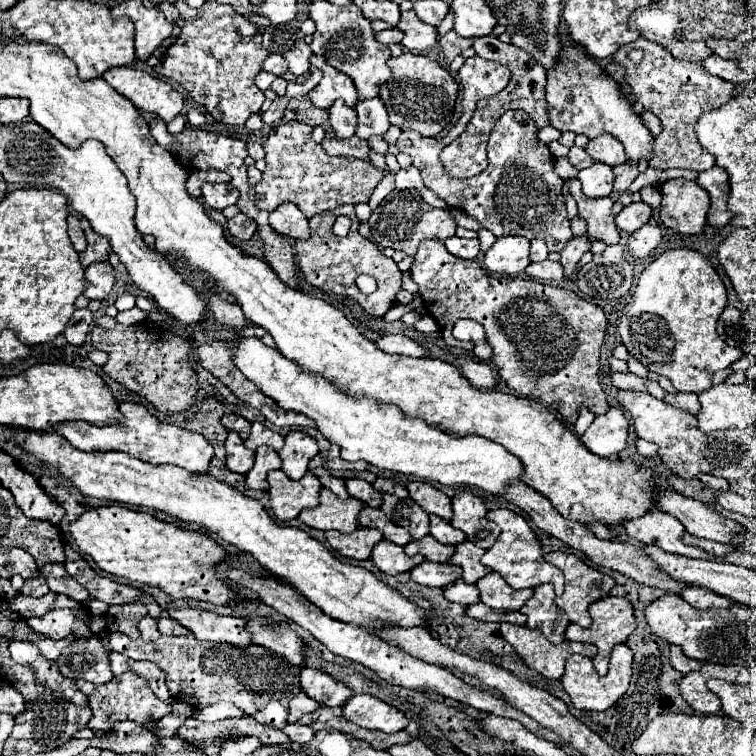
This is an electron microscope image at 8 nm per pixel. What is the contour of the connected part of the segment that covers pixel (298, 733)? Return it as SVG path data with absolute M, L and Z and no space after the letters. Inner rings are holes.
M294 722L284 728L284 734L294 742L310 742L314 736L314 730L310 726L302 726L300 722Z

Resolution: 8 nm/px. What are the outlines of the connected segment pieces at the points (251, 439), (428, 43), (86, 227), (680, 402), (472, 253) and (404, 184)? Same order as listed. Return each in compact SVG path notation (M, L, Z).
M254 422L252 424L252 432L250 432L250 436L248 436L248 440L244 444L250 450L256 450L260 446L270 446L272 450L278 452L284 446L284 436L280 436L274 430L268 430L262 422Z
M414 10L410 12L402 12L400 16L400 26L398 26L402 32L404 32L404 38L402 38L402 44L408 48L408 50L430 50L436 46L436 38L438 38L438 32L432 30L432 26L424 24Z
M82 220L82 230L84 230L86 240L88 240L86 252L80 254L82 266L88 268L92 262L104 262L104 260L108 260L108 248L110 248L108 238L96 234L96 232L92 230L92 226L90 226L86 220Z
M676 392L676 394L666 394L664 402L668 402L670 406L682 408L690 414L698 414L700 412L700 404L698 404L698 396L692 392Z
M452 236L448 238L446 242L446 250L452 254L452 256L460 256L460 258L466 258L466 260L474 260L480 252L480 246L478 246L478 240L472 238L458 238L458 236Z
M414 165L401 169L395 175L395 189L420 191L424 187L420 171Z

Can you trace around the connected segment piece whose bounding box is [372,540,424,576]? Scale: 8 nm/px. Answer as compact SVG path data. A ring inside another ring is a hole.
M382 540L374 546L372 550L372 564L388 574L388 576L394 576L394 574L400 574L400 572L408 572L412 570L416 564L420 564L424 558L420 556L406 556L404 550L388 540Z

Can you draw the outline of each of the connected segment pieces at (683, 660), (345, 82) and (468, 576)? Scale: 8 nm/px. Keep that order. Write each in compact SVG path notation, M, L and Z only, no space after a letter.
M670 646L670 662L680 674L688 674L688 672L694 672L694 670L702 668L702 662L696 662L696 660L684 656L678 646Z
M312 56L310 64L316 66L322 72L322 80L310 92L310 100L316 106L328 110L338 98L342 98L348 106L356 106L358 92L356 92L354 82L346 74L338 72L336 68L332 68L322 56Z
M466 540L466 542L462 542L462 544L456 546L456 552L454 552L454 556L448 562L456 564L456 566L460 566L464 570L462 572L464 582L474 584L478 578L484 578L486 574L492 572L492 570L488 570L486 566L480 564L482 554L484 554L482 548L478 548L476 544L472 544L472 542Z

